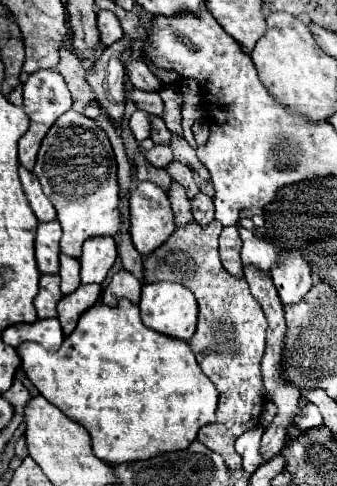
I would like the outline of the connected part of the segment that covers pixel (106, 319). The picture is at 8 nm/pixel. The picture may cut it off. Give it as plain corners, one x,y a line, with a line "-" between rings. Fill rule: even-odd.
120,298
116,306
98,302
86,310
76,330
64,338
60,350
52,352
36,342
24,342
18,346
18,354
28,380
48,402
88,430
94,454
108,464
148,460
168,450
182,450
206,422
216,420
218,390
200,370
190,344
144,326
138,306
126,298

